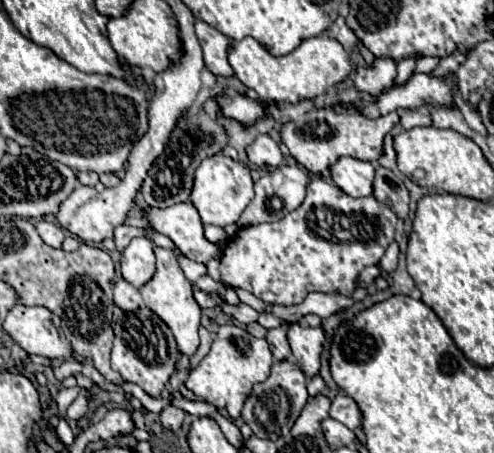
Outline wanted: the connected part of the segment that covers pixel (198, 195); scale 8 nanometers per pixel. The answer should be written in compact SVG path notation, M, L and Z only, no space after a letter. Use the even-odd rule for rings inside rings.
M218 153L218 157L210 157L210 161L204 161L198 167L190 201L198 209L204 225L226 227L226 225L232 225L238 221L242 211L252 201L252 197L254 197L254 189L252 189L250 169L246 165Z

